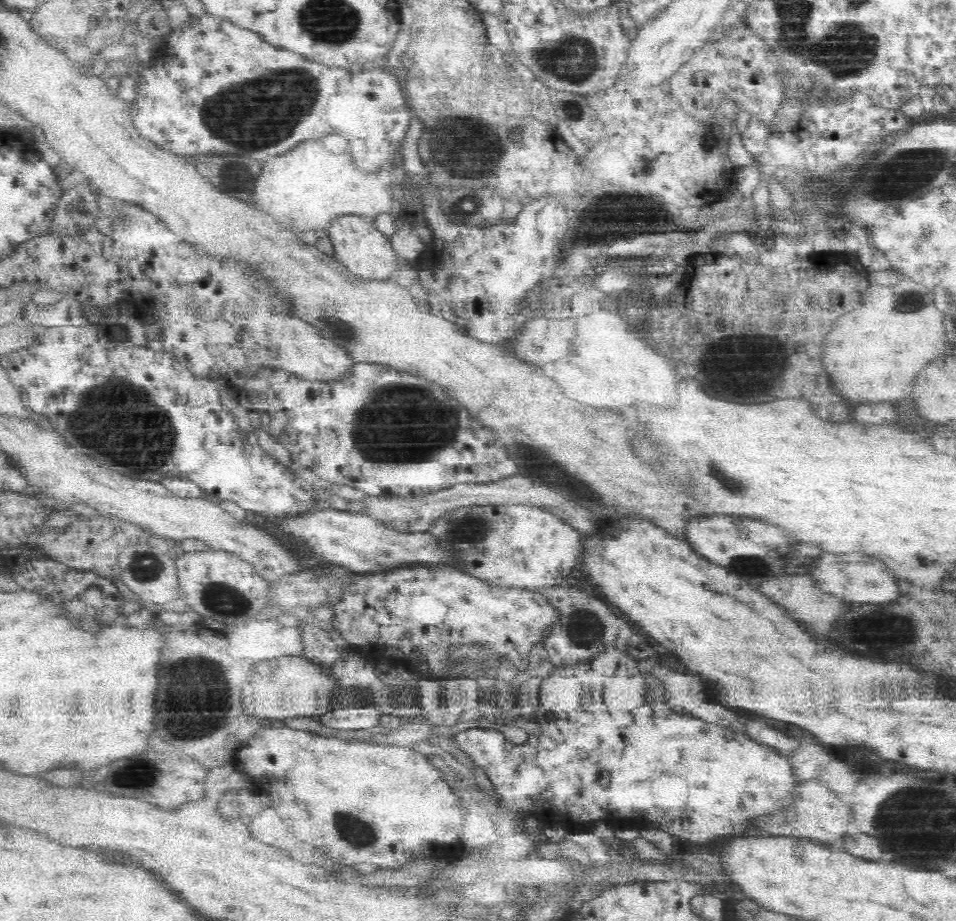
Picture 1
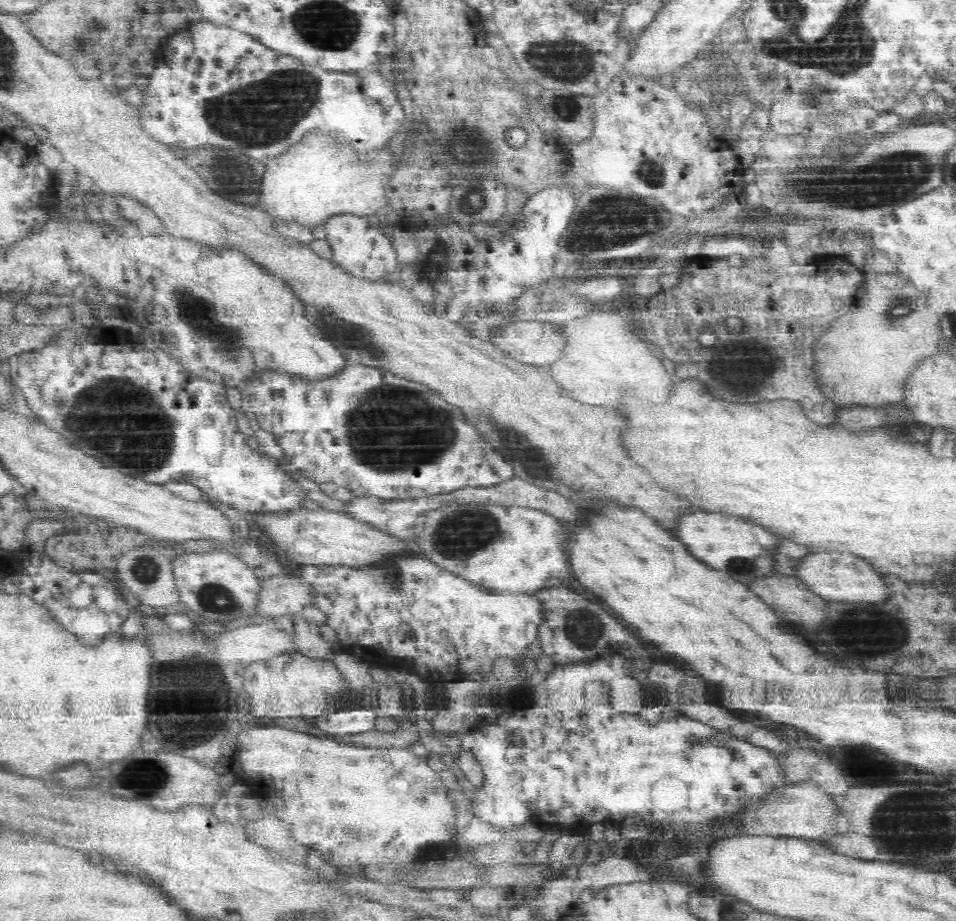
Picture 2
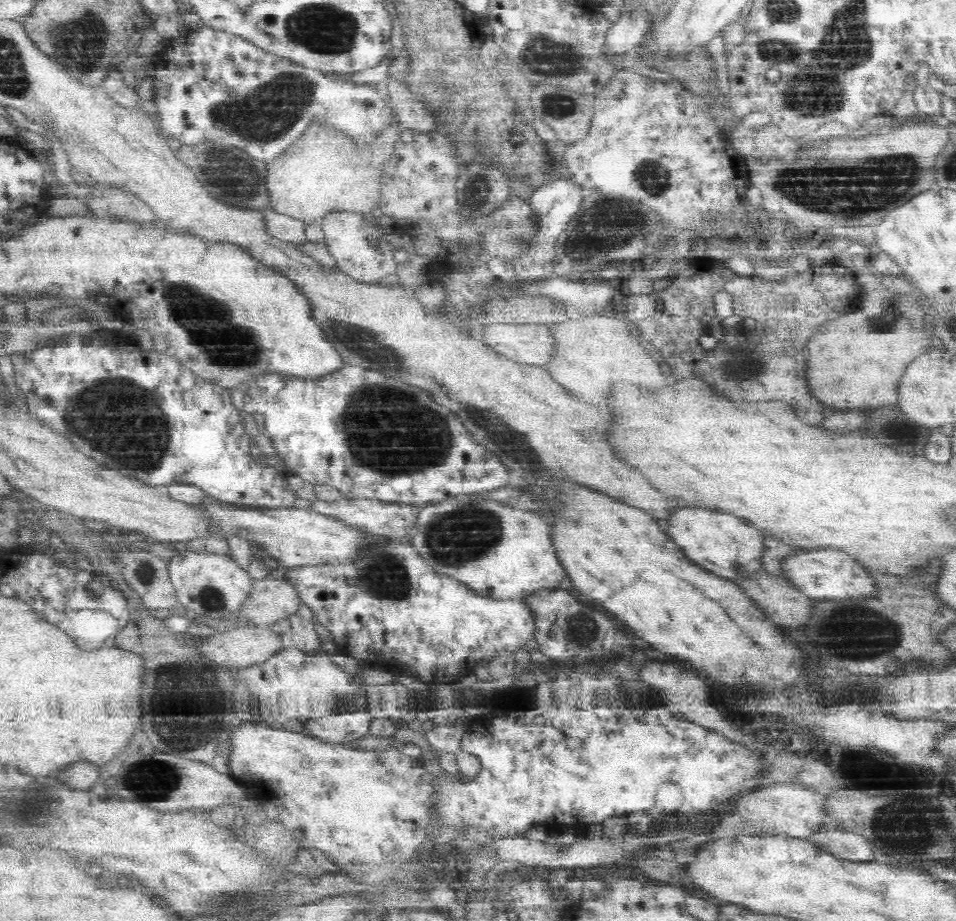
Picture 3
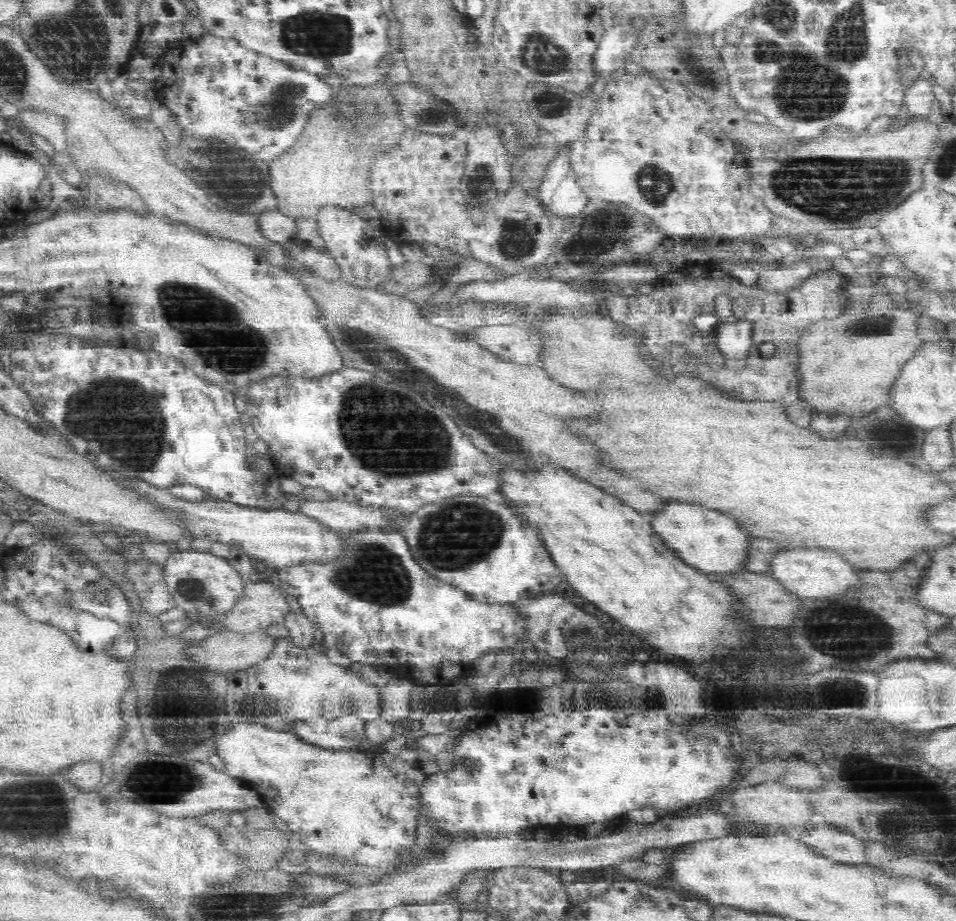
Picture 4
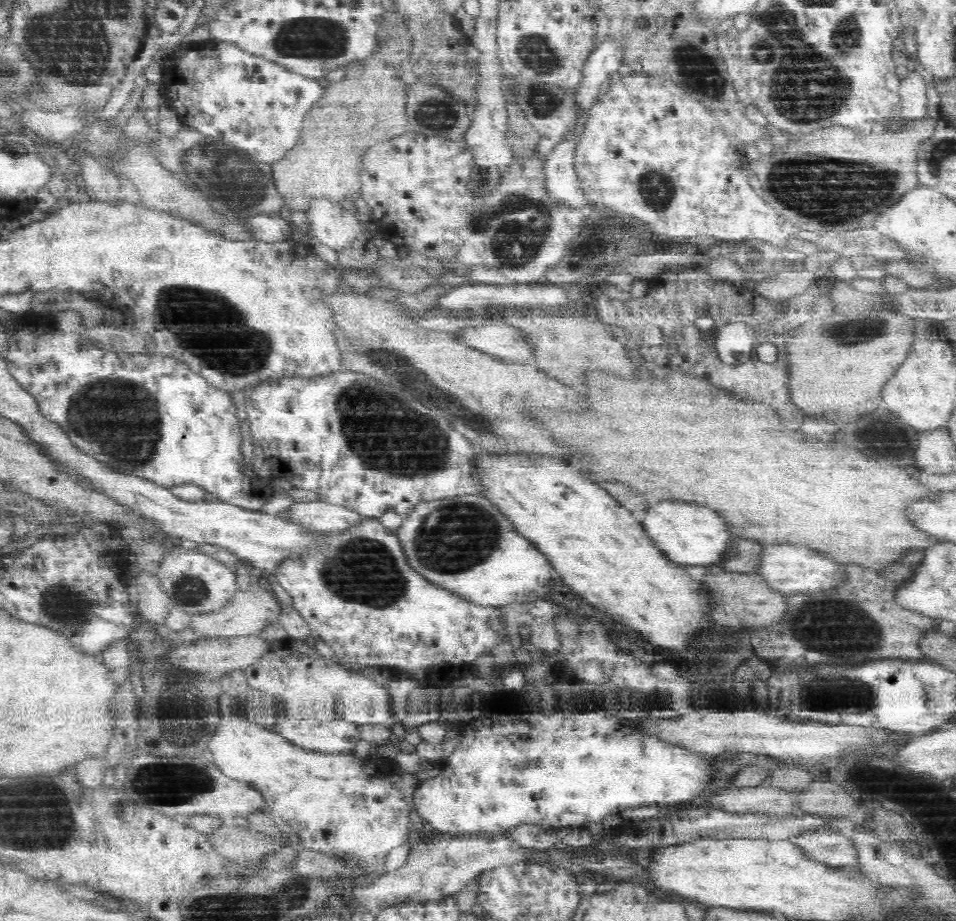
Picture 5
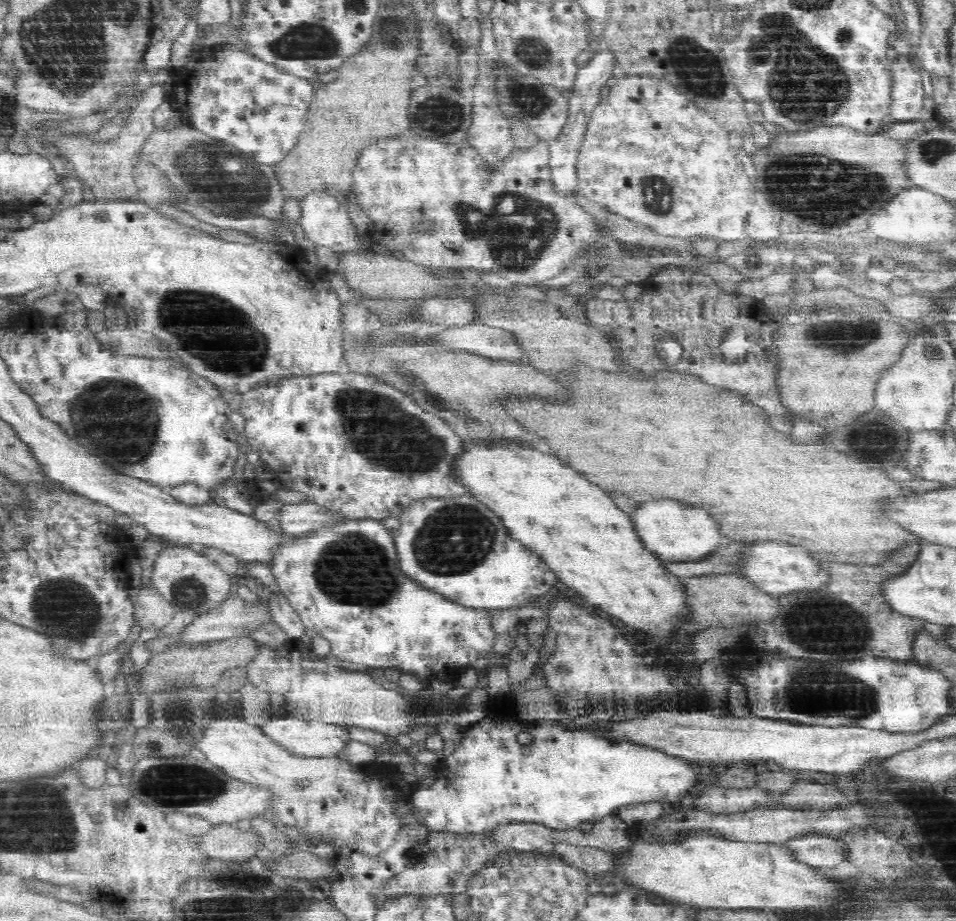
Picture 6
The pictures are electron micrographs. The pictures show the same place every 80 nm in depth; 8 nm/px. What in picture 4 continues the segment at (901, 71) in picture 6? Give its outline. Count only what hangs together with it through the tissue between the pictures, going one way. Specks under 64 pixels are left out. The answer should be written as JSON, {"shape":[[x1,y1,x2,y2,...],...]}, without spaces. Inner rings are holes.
{"shape":[[926,76,918,78,907,87,904,98,904,117,908,119,927,117,933,113,932,106,937,103,934,89]]}

